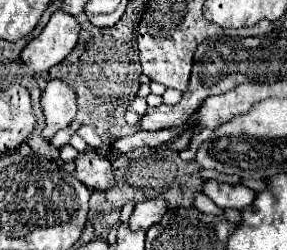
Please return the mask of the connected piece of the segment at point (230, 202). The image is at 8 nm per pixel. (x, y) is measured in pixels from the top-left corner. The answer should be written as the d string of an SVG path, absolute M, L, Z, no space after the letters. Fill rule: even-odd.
M207 180L203 184L203 194L211 198L219 208L237 208L237 210L247 208L255 198L255 192L241 184L233 186L217 180Z

